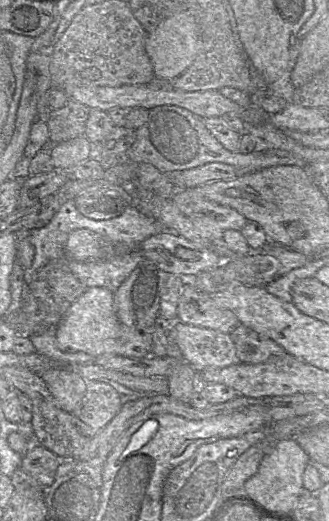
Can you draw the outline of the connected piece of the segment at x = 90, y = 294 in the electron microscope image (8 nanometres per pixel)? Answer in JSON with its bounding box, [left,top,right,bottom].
[57,287,154,358]

